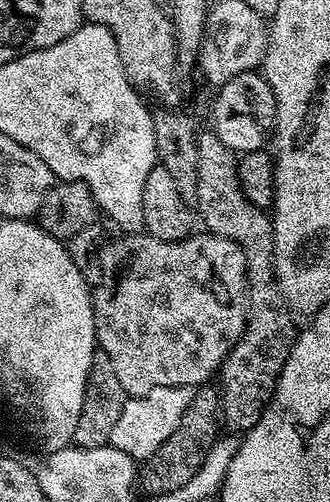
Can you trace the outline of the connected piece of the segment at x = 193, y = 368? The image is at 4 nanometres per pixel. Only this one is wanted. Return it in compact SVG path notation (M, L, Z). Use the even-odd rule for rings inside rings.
M124 233L124 234L121 234L121 235L120 235L120 237L121 237L121 239L116 239L116 238L113 238L113 239L112 239L112 240L111 240L111 243L110 243L110 247L113 247L113 249L114 249L114 250L116 250L116 288L114 288L114 289L113 289L113 291L112 291L112 287L111 287L111 285L110 285L110 284L108 284L108 283L107 283L107 281L101 281L101 282L99 282L99 283L97 283L97 284L95 284L95 287L94 287L94 290L93 290L93 291L92 291L92 302L93 302L93 304L95 304L95 306L94 306L94 329L95 329L95 330L96 330L96 345L97 345L97 348L99 348L99 350L102 350L102 351L104 351L104 352L105 352L105 353L106 353L106 357L110 357L110 365L114 365L114 373L115 373L115 375L116 375L116 376L118 376L118 381L122 381L122 389L123 389L123 390L124 390L124 394L125 394L125 396L128 396L128 397L139 397L139 396L142 396L142 395L145 395L145 394L146 394L146 393L150 393L150 389L158 389L158 388L159 388L159 387L191 387L191 388L193 388L193 389L196 389L196 388L199 388L199 387L200 387L200 386L201 386L201 385L204 385L204 384L207 384L207 383L208 383L208 382L209 382L209 380L211 380L211 379L208 379L208 378L210 378L210 377L211 377L211 375L212 375L212 378L213 378L213 376L215 376L215 375L216 375L216 374L217 374L217 372L219 372L219 370L220 370L220 366L222 366L222 365L223 365L223 364L224 364L224 358L225 358L225 357L227 357L227 356L228 356L228 350L230 350L230 349L231 349L231 348L232 348L232 345L233 345L233 343L236 343L236 342L237 342L237 341L239 341L239 339L241 339L241 338L242 338L242 336L244 336L244 328L245 328L245 327L247 327L247 325L248 325L248 278L247 278L247 277L246 277L246 255L245 255L245 254L244 254L244 253L242 253L242 249L241 249L241 248L240 248L240 247L239 247L239 245L237 245L237 244L236 244L236 243L235 243L235 242L234 242L234 241L230 241L230 240L229 240L229 239L227 239L227 238L226 238L226 237L218 237L218 236L217 236L217 235L209 235L209 234L207 234L207 233L193 233L193 234L191 234L191 235L189 235L189 236L188 236L188 238L187 238L187 239L183 239L183 240L182 240L182 241L178 241L178 242L177 242L177 243L175 243L175 242L174 242L174 241L162 241L162 240L161 240L161 239L159 239L159 238L158 238L158 237L154 237L154 236L153 236L153 235L149 235L149 234L147 234L147 233ZM111 291L112 291L112 295L113 295L113 297L114 297L114 298L116 298L116 315L104 315L104 311L103 311L103 307L104 307L104 306L106 306L106 305L107 305L107 303L108 303L108 299L107 299L107 295L108 295L108 294L110 294L110 293L111 293Z

